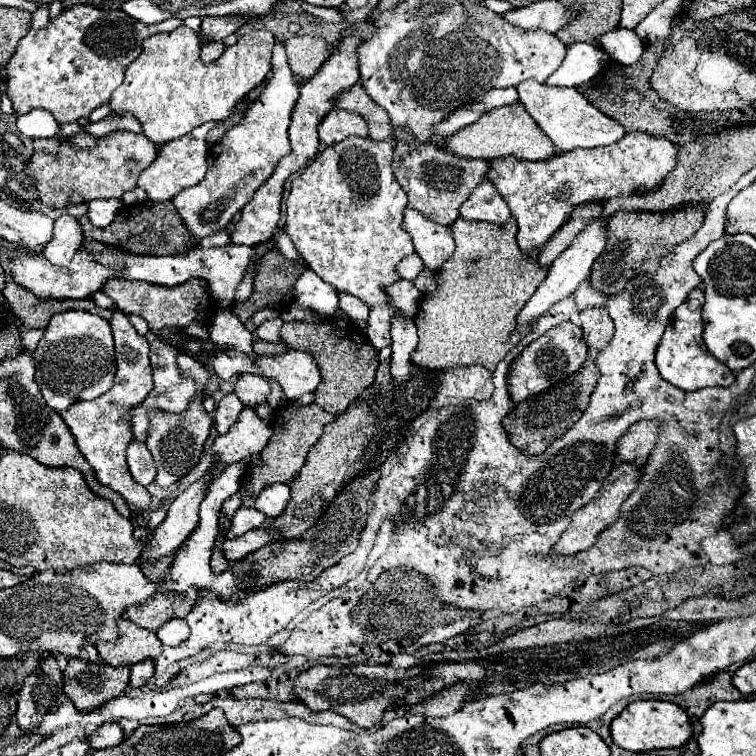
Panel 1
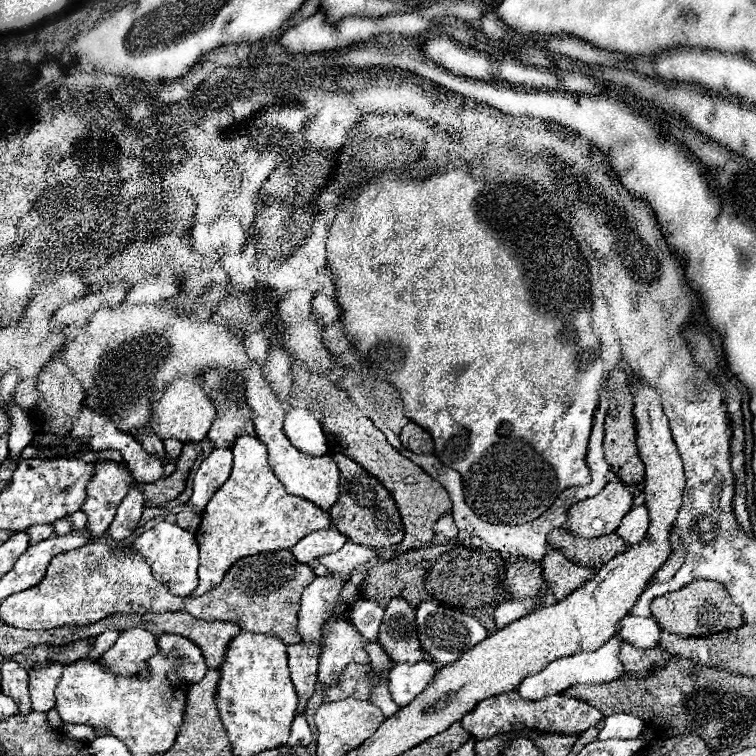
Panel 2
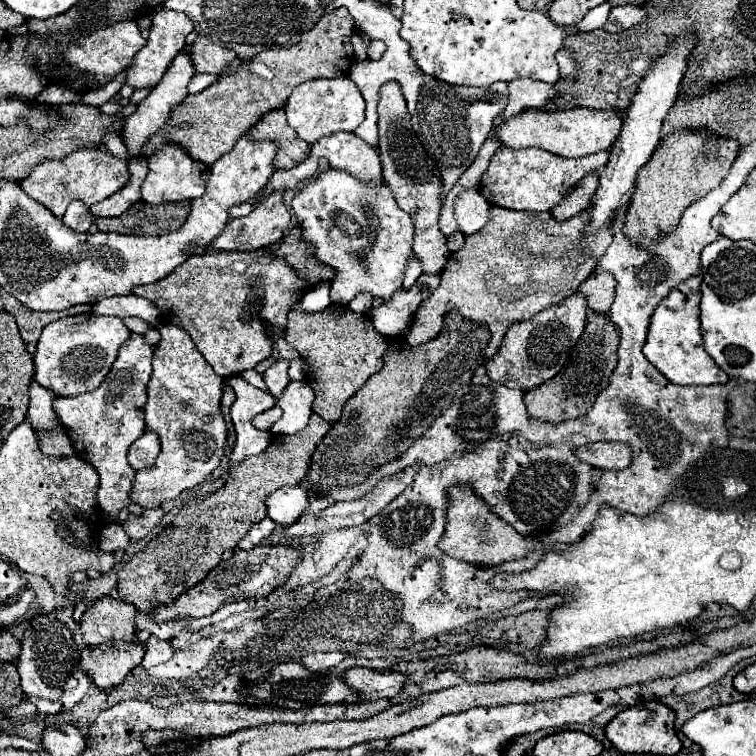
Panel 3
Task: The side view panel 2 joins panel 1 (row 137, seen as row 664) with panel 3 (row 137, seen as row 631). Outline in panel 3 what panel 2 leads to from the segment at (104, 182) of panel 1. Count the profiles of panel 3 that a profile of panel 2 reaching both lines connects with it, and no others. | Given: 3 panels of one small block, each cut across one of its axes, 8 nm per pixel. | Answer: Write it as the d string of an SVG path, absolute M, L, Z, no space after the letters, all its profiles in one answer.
M182 50L182 52L174 58L174 62L172 62L170 68L166 70L166 74L162 76L162 82L158 82L158 86L154 86L154 90L146 96L146 100L142 100L142 102L138 104L136 112L126 118L128 122L126 122L126 128L124 128L124 144L126 144L126 148L128 148L128 152L130 152L132 158L140 152L140 146L142 146L152 134L156 134L156 130L160 130L160 126L166 122L170 110L186 98L186 94L188 94L188 92L186 92L186 86L188 86L188 82L190 82L190 78L192 78L194 74L196 74L196 72L194 72L194 66L192 66L192 62L190 62L190 56L188 56L186 50Z

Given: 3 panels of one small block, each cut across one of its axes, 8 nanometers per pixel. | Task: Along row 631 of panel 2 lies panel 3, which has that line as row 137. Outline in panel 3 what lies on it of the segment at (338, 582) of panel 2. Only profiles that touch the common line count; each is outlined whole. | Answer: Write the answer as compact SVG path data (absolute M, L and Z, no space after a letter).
M348 76L316 78L296 86L284 110L288 116L288 124L296 130L296 134L304 142L314 144L322 136L328 136L334 132L354 132L364 120L364 98Z

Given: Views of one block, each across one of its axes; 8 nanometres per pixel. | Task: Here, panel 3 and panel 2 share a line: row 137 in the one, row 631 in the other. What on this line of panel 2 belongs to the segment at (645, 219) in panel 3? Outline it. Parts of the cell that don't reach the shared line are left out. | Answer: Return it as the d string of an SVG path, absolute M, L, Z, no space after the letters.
M692 580L682 590L658 596L652 602L652 616L658 620L662 630L674 632L678 636L710 636L714 632L734 630L744 624L742 608L732 602L730 594L720 582L712 580Z

